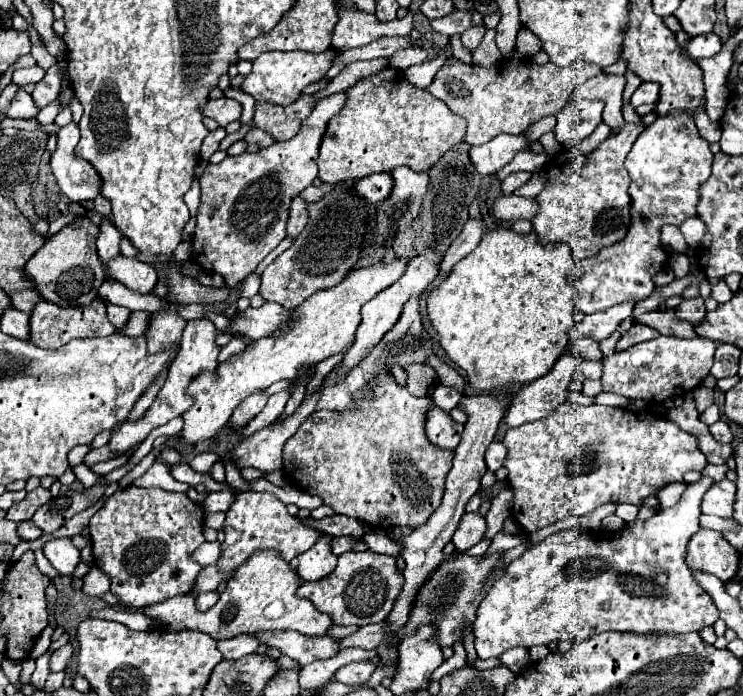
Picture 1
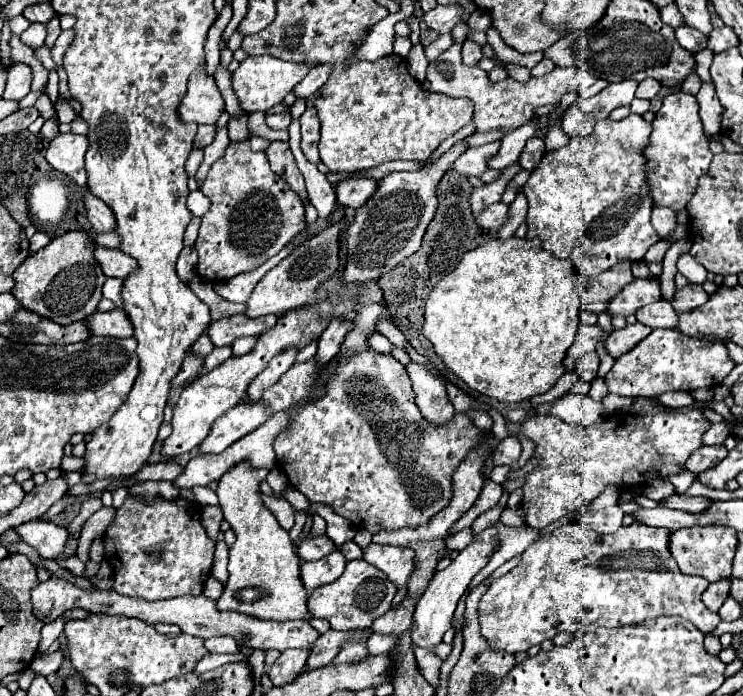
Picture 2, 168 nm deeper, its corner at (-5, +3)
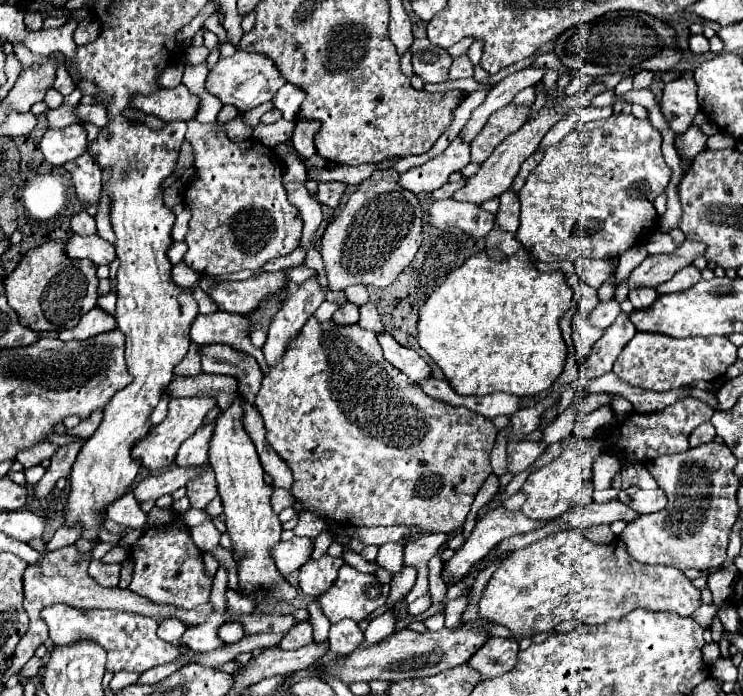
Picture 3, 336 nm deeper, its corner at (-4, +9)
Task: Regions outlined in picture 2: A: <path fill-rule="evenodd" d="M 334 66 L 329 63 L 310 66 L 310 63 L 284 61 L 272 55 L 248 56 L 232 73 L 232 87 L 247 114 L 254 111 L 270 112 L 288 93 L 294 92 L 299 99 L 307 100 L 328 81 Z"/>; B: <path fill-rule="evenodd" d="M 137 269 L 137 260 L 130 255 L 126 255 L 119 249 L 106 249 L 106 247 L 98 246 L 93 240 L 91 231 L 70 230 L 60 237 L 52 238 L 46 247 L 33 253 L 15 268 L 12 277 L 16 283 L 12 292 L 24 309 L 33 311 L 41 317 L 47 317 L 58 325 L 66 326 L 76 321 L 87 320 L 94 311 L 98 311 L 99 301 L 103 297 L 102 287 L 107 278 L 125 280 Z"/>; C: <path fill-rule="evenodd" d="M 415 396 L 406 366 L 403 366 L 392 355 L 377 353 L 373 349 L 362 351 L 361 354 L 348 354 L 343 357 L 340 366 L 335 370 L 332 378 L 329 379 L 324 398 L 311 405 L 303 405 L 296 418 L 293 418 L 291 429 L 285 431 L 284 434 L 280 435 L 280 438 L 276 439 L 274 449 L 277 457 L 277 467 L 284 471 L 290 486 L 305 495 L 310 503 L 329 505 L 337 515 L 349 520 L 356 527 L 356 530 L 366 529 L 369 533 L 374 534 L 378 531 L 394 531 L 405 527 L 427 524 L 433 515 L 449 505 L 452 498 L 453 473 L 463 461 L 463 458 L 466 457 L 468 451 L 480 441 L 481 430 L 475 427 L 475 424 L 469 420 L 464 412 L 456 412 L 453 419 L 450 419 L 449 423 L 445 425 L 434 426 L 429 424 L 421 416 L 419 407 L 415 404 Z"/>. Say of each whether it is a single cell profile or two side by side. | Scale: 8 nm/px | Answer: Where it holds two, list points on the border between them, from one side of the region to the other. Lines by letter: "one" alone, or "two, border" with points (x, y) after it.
A: two, border (312, 66), (292, 89), (293, 91)
B: two, border (97, 245), (94, 249), (94, 258), (98, 262), (100, 269), (108, 277)
C: one

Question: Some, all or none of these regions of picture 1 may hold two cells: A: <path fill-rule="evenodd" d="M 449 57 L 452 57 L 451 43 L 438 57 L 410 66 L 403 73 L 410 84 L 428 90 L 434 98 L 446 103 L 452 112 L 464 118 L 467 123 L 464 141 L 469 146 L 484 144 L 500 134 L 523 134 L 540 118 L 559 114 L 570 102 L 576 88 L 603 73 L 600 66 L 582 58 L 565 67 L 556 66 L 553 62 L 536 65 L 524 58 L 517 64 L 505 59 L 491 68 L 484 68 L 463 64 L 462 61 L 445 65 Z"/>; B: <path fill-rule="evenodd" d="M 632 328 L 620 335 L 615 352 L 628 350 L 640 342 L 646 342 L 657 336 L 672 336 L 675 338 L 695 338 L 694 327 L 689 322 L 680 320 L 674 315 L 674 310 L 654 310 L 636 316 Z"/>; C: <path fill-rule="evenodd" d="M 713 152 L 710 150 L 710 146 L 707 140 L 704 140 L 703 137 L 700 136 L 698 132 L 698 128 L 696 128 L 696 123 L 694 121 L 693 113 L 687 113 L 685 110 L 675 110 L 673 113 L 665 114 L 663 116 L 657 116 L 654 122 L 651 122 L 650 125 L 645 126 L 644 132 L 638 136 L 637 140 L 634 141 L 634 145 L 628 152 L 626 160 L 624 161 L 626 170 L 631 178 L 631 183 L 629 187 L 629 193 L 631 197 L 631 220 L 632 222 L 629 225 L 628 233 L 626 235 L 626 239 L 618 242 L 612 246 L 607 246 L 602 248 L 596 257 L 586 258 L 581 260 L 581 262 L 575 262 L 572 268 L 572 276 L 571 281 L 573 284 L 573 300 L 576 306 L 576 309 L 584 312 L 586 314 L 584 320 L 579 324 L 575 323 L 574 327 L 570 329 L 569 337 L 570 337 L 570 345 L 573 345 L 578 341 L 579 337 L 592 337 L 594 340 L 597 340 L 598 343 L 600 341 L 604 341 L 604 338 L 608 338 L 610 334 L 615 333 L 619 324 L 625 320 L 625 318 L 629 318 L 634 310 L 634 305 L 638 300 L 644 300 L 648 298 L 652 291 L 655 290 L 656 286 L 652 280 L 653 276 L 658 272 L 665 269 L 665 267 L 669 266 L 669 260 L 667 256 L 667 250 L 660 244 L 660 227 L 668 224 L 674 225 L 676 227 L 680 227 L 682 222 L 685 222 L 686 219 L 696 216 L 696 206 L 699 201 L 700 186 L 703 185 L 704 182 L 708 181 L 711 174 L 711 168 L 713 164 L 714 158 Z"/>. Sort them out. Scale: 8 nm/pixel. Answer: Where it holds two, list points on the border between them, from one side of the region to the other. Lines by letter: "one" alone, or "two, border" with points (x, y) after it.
A: two, border (444, 65), (435, 73), (431, 82), (424, 88)
B: two, border (635, 321), (649, 325), (660, 335)
C: two, border (636, 301), (634, 299), (621, 301), (586, 315)

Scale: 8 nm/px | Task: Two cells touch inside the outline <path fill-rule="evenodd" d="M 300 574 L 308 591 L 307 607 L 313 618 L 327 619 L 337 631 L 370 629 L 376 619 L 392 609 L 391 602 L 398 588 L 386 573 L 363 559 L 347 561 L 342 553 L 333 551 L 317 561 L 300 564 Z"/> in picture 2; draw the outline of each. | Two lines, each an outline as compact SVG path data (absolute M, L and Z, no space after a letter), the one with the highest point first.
M333 551L329 556L326 556L317 561L307 561L300 564L300 574L308 592L322 587L324 585L336 582L340 579L347 564L347 559L342 556L342 553Z
M363 559L347 561L340 579L308 592L307 607L313 618L327 619L330 627L337 631L370 629L376 619L392 609L391 602L398 588L386 573Z

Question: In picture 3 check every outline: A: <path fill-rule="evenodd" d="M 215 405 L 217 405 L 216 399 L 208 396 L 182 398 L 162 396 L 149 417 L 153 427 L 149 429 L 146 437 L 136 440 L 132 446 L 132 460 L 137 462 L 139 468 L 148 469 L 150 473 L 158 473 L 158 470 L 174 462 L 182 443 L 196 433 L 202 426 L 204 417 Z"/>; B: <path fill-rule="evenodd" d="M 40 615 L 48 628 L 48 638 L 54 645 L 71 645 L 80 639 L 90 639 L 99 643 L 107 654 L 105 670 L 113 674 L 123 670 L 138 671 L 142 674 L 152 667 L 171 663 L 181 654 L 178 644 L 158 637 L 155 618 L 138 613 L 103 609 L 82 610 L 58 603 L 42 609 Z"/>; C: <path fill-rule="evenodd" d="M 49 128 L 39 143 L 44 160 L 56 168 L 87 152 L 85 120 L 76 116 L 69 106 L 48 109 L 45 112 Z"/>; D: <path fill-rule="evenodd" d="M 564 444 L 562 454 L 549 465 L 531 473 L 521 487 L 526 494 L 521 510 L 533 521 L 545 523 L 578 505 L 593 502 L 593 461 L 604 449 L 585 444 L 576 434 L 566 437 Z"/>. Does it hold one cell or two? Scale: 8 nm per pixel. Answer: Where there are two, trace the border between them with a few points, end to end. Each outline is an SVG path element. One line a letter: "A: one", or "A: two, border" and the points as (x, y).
A: two, border (169, 398), (165, 417), (153, 426)
B: one
C: two, border (84, 126), (73, 123), (63, 127), (49, 128)
D: one

